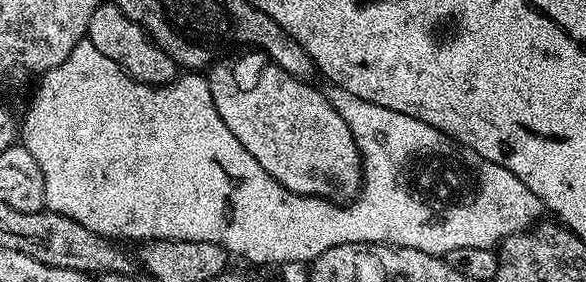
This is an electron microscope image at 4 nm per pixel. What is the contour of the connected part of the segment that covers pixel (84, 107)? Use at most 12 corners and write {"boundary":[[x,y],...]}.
{"boundary":[[90,39],[20,139],[46,207],[105,239],[250,263],[445,257],[529,231],[504,165],[343,87],[362,190],[284,193],[205,74]]}

